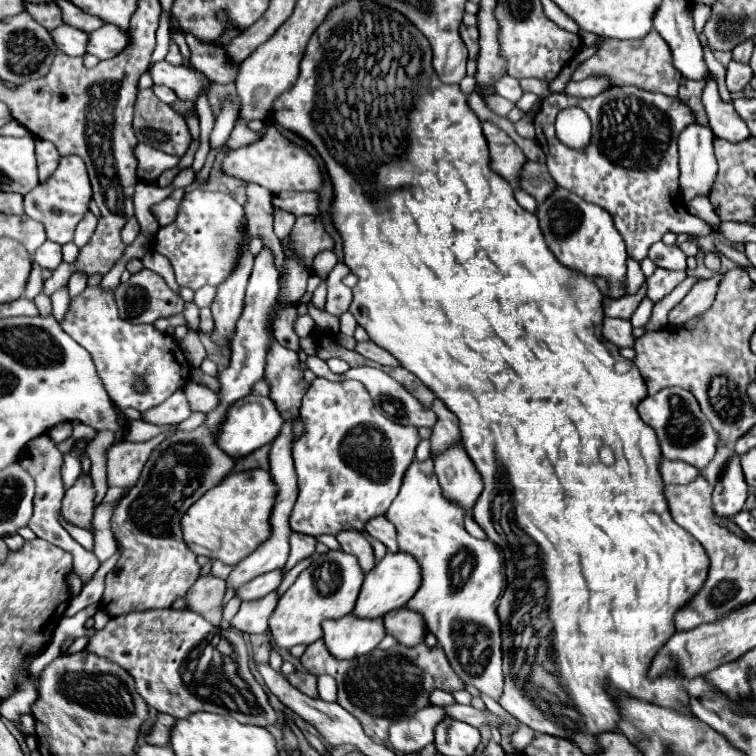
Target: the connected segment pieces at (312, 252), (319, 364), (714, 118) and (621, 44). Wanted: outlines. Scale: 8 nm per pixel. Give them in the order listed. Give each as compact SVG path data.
M300 216L292 228L292 248L310 266L318 252L334 250L334 238L324 230L320 216Z
M314 356L308 358L306 366L308 366L316 376L326 378L326 380L338 382L338 380L348 380L348 378L352 378L352 380L362 382L362 384L366 386L366 390L370 392L376 410L378 410L382 416L388 416L388 420L392 420L392 422L396 422L396 424L404 424L404 426L410 424L410 426L416 426L416 428L420 428L420 426L430 426L430 428L432 428L432 426L436 424L436 414L434 414L430 408L424 408L418 400L414 400L412 394L408 394L408 392L402 388L402 384L398 384L394 378L390 378L386 372L382 372L382 370L378 370L378 368L350 368L350 370L344 372L344 374L334 374L334 372L326 366L324 360L314 358Z
M712 74L708 76L708 84L704 88L702 102L704 102L704 108L708 112L710 128L712 128L714 136L720 136L720 138L724 138L724 140L728 140L732 144L742 142L742 140L746 140L750 136L748 126L736 114L736 110L732 108L732 102L724 102L720 98L718 86L716 86L716 80L712 78Z
M652 30L648 36L640 40L602 38L600 50L574 70L572 80L584 80L586 76L592 76L592 74L606 74L612 78L614 84L632 84L636 88L662 92L670 96L676 96L678 80L680 80L676 68L672 66L672 52L656 30Z

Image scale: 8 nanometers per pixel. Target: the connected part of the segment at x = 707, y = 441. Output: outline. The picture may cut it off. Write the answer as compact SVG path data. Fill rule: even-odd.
M664 388L658 394L644 398L638 406L638 412L642 420L656 430L660 450L666 460L682 460L702 470L714 458L720 436L700 410L700 404L692 392L684 388Z

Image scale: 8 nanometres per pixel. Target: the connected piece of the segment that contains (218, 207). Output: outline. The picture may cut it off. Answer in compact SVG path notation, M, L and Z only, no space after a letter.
M196 188L186 192L178 208L178 218L170 226L158 230L154 250L172 262L176 282L180 286L188 286L192 290L198 290L206 284L218 286L236 266L238 248L242 244L242 216L244 208L232 196Z

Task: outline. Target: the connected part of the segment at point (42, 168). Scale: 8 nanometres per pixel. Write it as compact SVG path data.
M36 140L36 160L38 160L38 180L42 182L42 180L48 180L48 176L52 176L52 172L56 172L60 154L52 142Z

